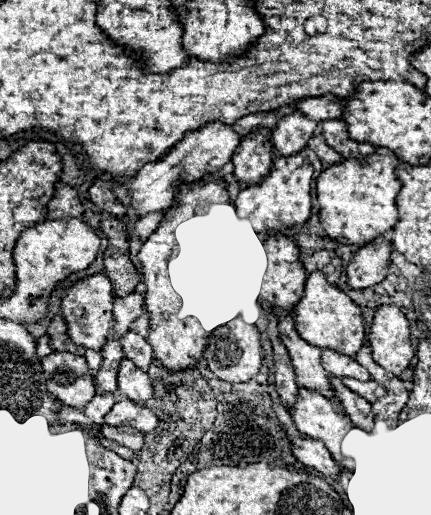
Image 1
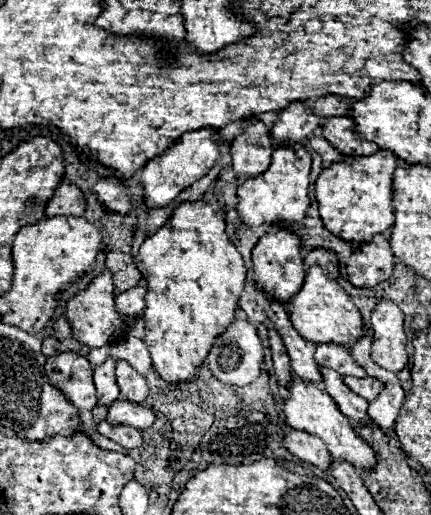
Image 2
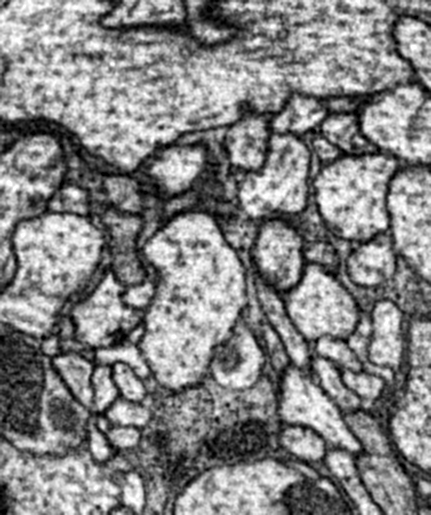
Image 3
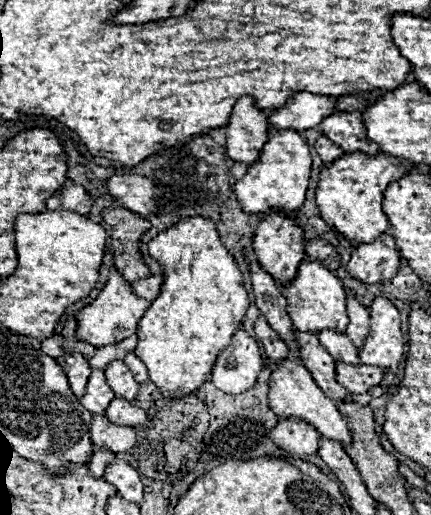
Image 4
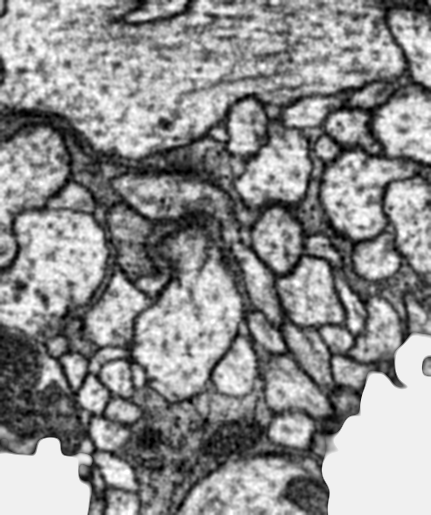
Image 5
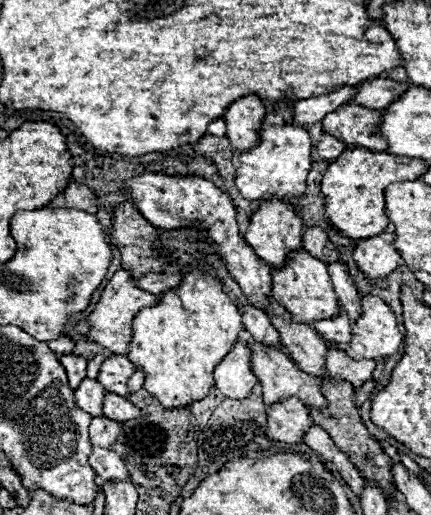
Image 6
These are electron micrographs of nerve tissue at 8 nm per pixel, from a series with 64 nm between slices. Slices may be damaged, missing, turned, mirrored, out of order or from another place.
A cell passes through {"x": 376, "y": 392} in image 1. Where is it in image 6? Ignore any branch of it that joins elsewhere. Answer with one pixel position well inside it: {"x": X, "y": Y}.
{"x": 339, "y": 364}

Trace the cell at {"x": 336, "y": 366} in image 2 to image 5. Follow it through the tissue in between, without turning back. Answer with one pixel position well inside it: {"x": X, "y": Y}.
{"x": 340, "y": 342}

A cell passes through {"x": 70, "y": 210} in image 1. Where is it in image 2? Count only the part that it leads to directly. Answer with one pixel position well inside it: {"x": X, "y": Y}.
{"x": 69, "y": 201}

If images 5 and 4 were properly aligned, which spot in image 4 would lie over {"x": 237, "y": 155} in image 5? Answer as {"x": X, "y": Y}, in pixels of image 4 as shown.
{"x": 237, "y": 155}

